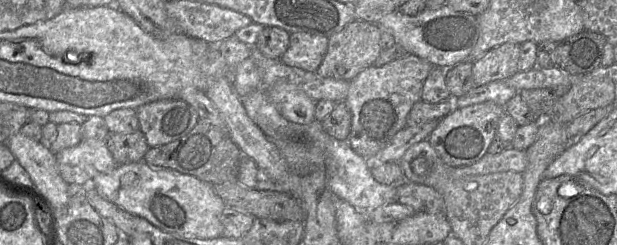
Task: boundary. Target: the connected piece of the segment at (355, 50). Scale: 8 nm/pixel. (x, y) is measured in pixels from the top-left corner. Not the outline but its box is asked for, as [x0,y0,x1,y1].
[316,20,383,81]

